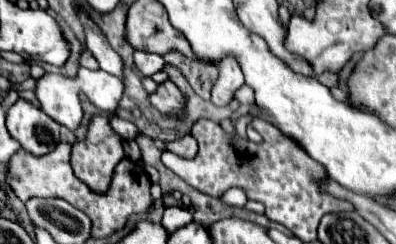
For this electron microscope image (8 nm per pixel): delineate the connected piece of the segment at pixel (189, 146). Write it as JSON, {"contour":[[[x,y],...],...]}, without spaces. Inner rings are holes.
{"contour":[[[188,133],[188,135],[184,135],[182,139],[167,144],[166,150],[173,152],[176,155],[180,155],[180,157],[192,159],[192,157],[198,153],[198,143],[196,143],[196,139]]]}

